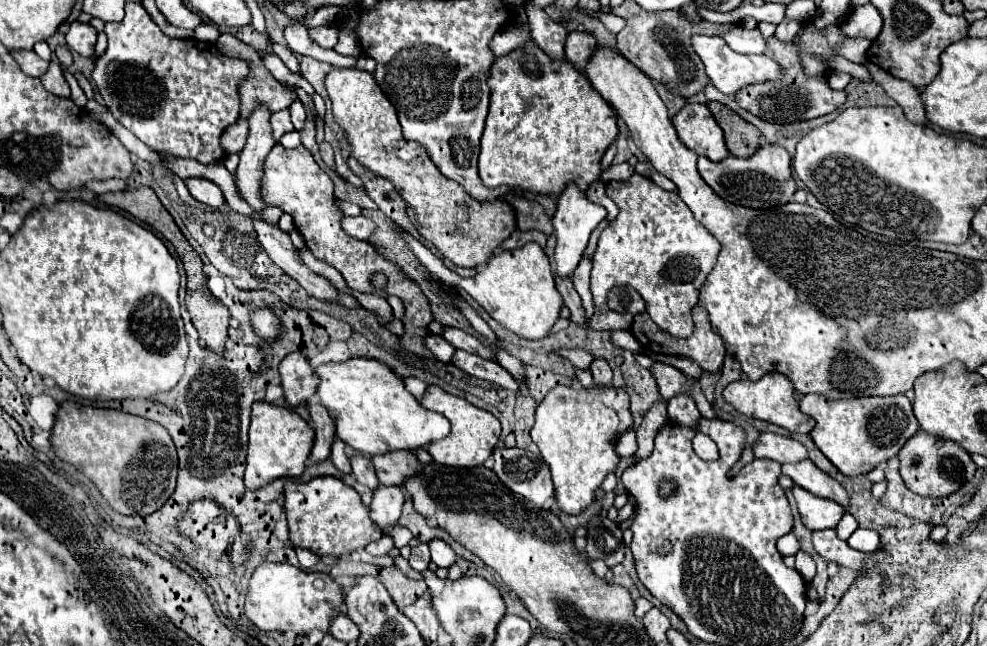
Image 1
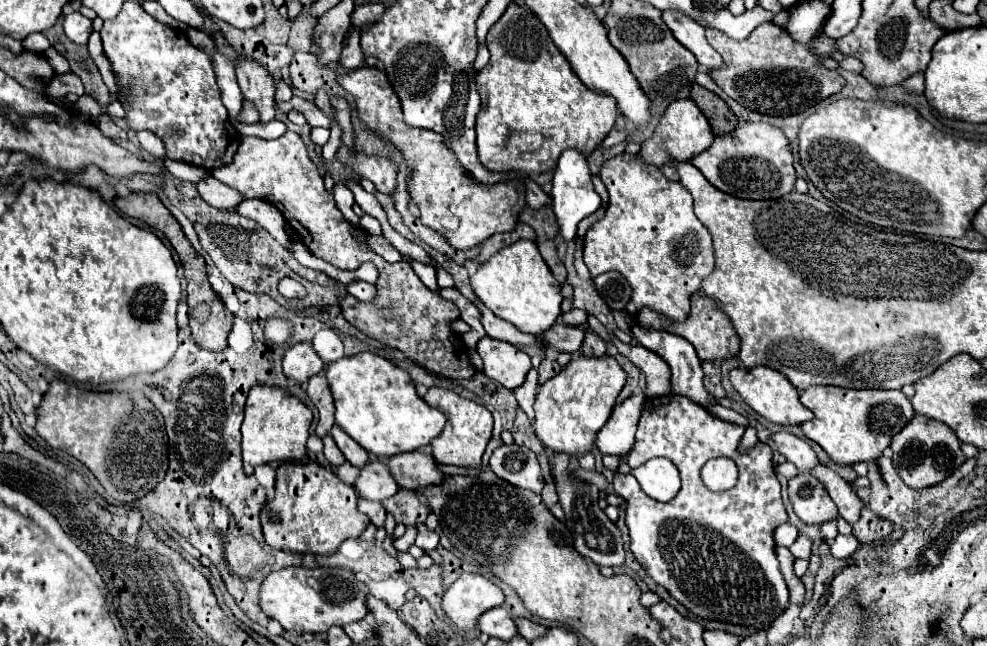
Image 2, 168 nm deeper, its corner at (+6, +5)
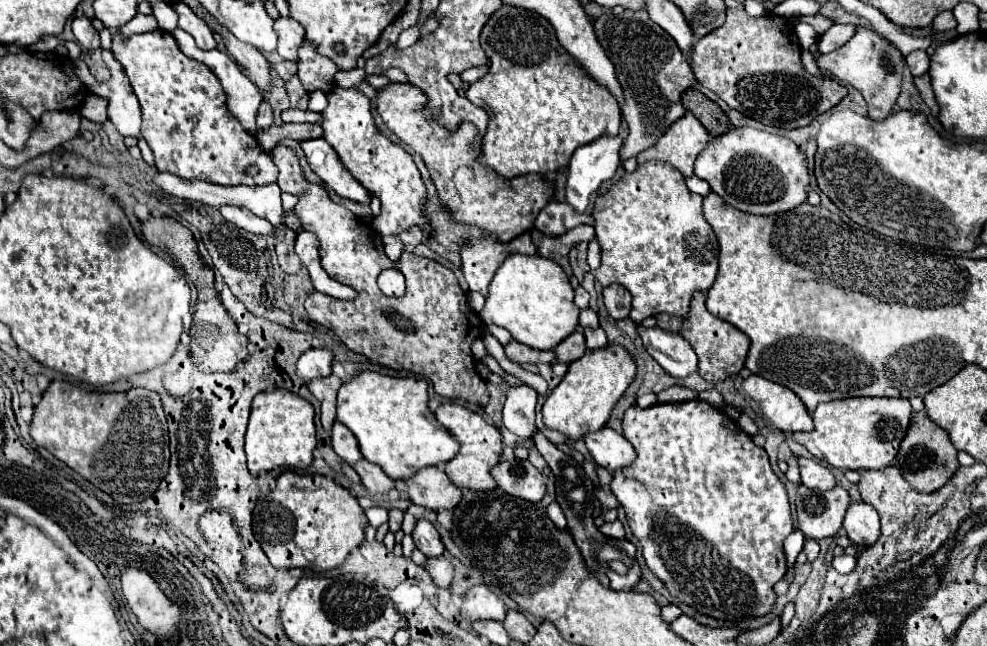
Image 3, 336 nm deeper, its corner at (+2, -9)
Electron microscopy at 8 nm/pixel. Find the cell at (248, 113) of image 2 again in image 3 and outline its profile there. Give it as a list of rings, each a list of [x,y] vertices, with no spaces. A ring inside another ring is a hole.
[[[262,100],[260,108],[258,108],[258,116],[256,116],[256,126],[258,128],[268,128],[272,124],[272,108],[268,102]]]

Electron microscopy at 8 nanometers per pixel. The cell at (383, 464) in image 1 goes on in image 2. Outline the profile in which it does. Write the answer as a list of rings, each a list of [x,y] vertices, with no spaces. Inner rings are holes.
[[[420,450],[396,454],[386,460],[386,466],[390,468],[398,486],[406,490],[418,490],[430,484],[442,484],[444,478],[432,454],[424,454]]]

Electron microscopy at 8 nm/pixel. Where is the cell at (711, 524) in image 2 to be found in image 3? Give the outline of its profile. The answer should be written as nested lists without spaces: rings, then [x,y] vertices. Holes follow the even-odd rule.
[[[688,400],[688,402],[676,402],[676,404],[656,404],[650,408],[630,408],[624,414],[622,420],[626,438],[632,442],[632,446],[638,452],[638,458],[634,460],[634,464],[630,464],[626,470],[618,470],[618,474],[614,474],[614,480],[610,484],[612,494],[618,498],[618,502],[622,504],[624,512],[626,512],[626,520],[628,526],[632,530],[632,534],[638,538],[640,546],[642,546],[642,556],[646,560],[646,566],[652,570],[652,574],[656,578],[660,578],[666,586],[666,590],[678,598],[680,602],[692,606],[694,610],[698,610],[704,616],[716,618],[716,620],[746,620],[746,618],[760,618],[766,616],[774,604],[776,604],[776,594],[772,590],[772,586],[784,578],[786,574],[786,556],[784,556],[784,548],[782,542],[784,538],[794,530],[792,526],[792,514],[790,514],[790,506],[788,506],[788,496],[786,496],[786,488],[784,484],[778,480],[778,476],[772,472],[770,464],[768,464],[768,454],[764,448],[758,448],[750,436],[740,430],[740,426],[736,422],[730,422],[730,418],[726,418],[720,410],[712,408],[710,404],[702,402],[702,400]]]

